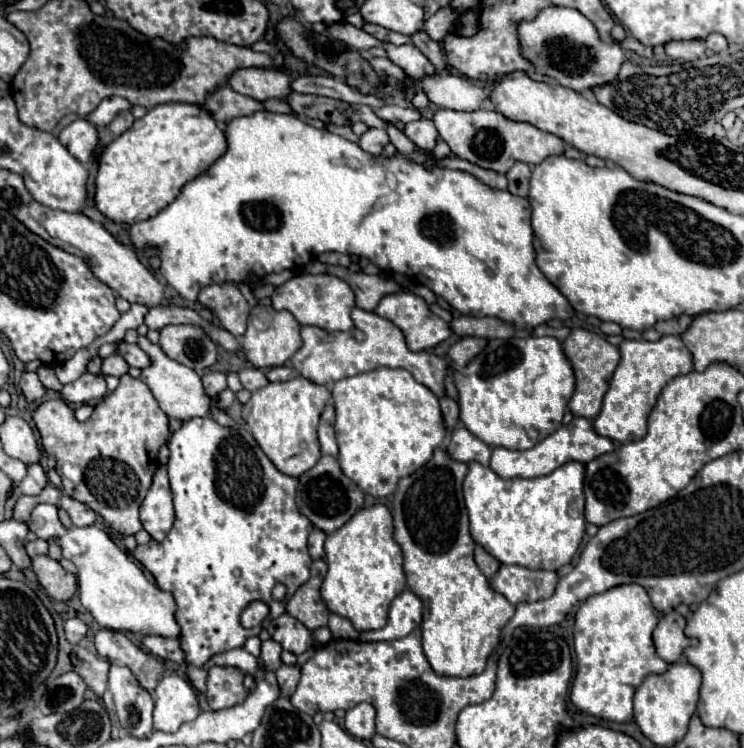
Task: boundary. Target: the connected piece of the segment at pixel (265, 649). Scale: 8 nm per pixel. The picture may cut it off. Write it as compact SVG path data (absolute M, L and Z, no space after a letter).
M266 640L266 642L262 642L262 654L260 654L260 660L266 662L266 668L276 670L276 668L282 664L282 662L280 662L280 652L282 652L282 646L278 646L278 642Z

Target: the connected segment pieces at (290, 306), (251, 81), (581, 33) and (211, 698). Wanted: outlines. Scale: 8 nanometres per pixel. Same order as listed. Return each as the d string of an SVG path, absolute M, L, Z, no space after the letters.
M300 274L290 278L286 284L278 286L272 294L272 306L276 310L288 310L302 326L318 326L328 332L346 330L354 332L354 322L350 318L350 310L354 308L354 292L352 288L332 274Z
M244 68L236 70L230 78L230 86L244 94L250 96L258 102L278 98L278 100L288 100L290 90L290 76L284 72L276 70L266 70L266 68Z
M548 6L546 10L540 10L534 20L518 22L516 32L522 56L534 64L538 74L550 76L560 86L580 94L614 82L622 62L626 62L620 42L602 40L596 26L574 8Z
M212 666L206 680L206 698L210 708L222 710L244 702L250 692L242 686L242 678L244 674L234 668Z

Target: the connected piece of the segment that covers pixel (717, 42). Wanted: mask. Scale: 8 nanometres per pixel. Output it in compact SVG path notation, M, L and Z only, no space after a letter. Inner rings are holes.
M710 34L708 38L706 38L706 46L712 50L712 52L720 52L720 50L726 50L728 48L728 42L726 42L726 38L722 36L722 34Z

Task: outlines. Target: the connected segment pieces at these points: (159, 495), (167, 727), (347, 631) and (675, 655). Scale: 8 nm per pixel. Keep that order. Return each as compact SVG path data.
M160 466L154 474L152 488L148 490L142 506L140 506L140 520L144 530L154 540L164 540L166 532L174 524L174 508L172 508L172 492L168 484L166 466Z
M170 674L158 682L154 704L154 730L176 732L182 722L190 722L198 714L198 694L186 678Z
M330 614L330 624L328 628L332 630L332 636L334 638L358 638L360 632L352 626L352 622L348 618L342 618L338 614Z
M668 612L660 618L654 630L656 652L668 664L674 664L676 660L680 660L684 648L690 642L684 636L684 626L686 626L686 620L678 612Z

